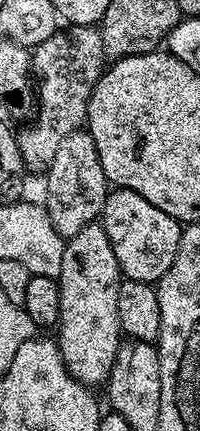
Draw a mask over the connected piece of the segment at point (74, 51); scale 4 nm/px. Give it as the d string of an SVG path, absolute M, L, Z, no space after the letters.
M88 24L62 27L47 42L43 42L31 52L31 76L35 81L35 96L37 92L37 117L17 132L19 154L23 154L23 162L30 173L44 173L58 153L63 140L78 131L86 123L89 114L89 99L97 85L97 79L107 67L107 57L103 50L103 38L100 27Z

